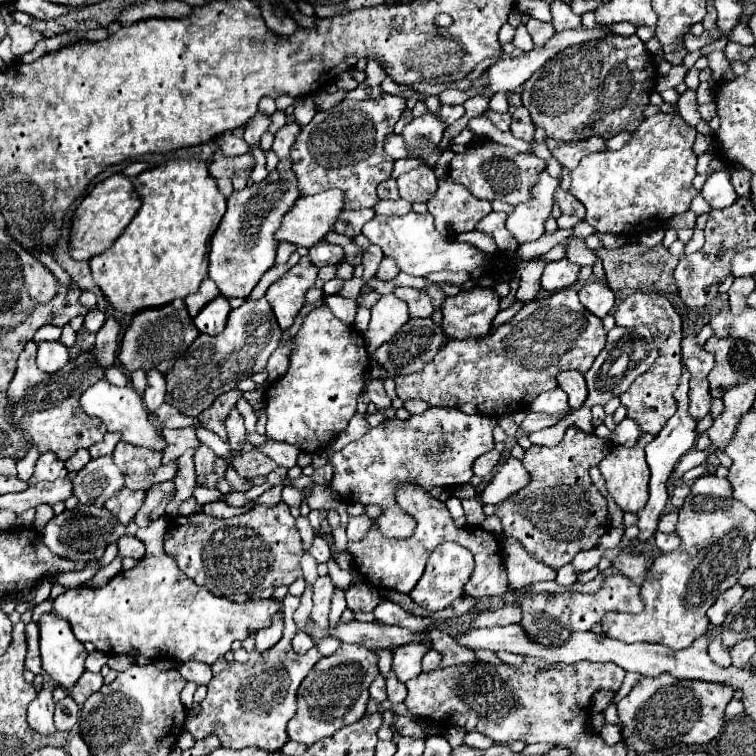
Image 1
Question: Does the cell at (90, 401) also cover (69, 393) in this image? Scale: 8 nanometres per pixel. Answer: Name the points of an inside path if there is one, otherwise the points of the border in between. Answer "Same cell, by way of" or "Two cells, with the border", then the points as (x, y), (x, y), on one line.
Two cells, with the border (105, 378), (86, 388), (86, 391), (82, 392), (80, 396), (82, 410), (87, 415), (102, 419), (105, 425)

